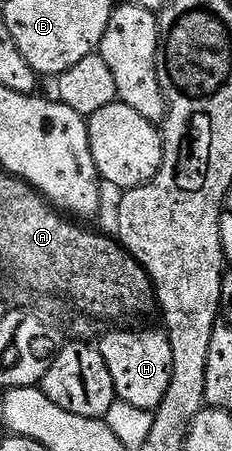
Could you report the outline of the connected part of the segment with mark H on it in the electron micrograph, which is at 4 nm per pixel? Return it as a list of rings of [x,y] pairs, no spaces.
[[[119,329],[116,333],[107,333],[97,348],[104,357],[105,365],[112,376],[115,395],[118,400],[129,403],[129,407],[156,410],[165,399],[165,391],[169,389],[173,375],[173,347],[169,343],[166,332],[159,334],[150,341],[139,333],[130,333],[127,329]]]

